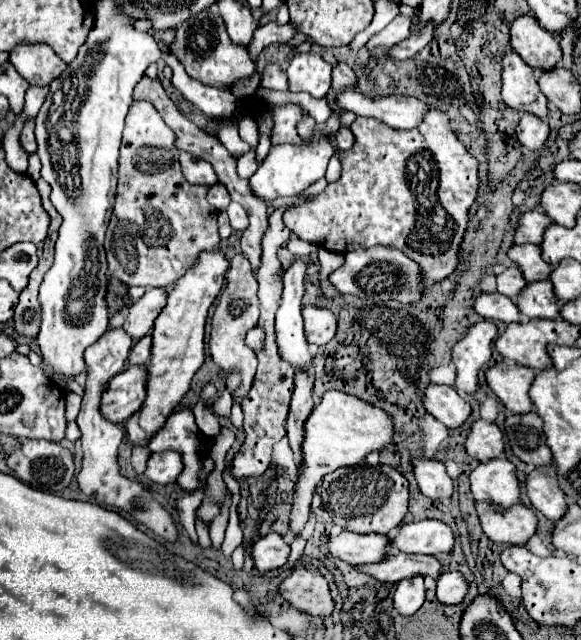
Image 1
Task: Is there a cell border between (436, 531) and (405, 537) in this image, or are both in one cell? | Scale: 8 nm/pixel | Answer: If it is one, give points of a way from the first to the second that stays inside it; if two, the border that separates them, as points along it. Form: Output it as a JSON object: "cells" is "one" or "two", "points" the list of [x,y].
{"cells":"one","points":[[421,530]]}

